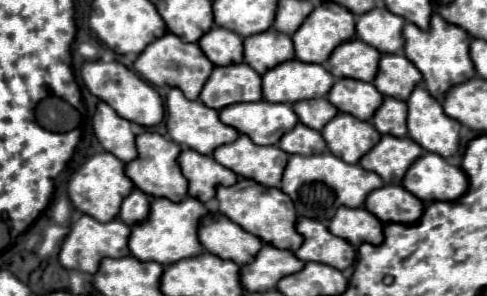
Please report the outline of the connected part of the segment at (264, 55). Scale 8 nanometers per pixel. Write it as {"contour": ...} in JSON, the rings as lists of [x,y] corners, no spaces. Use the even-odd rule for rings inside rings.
{"contour":[[[273,28],[249,36],[243,42],[245,42],[245,62],[259,74],[265,74],[269,66],[277,66],[277,62],[287,62],[289,58],[295,58],[291,36],[281,34]]]}

